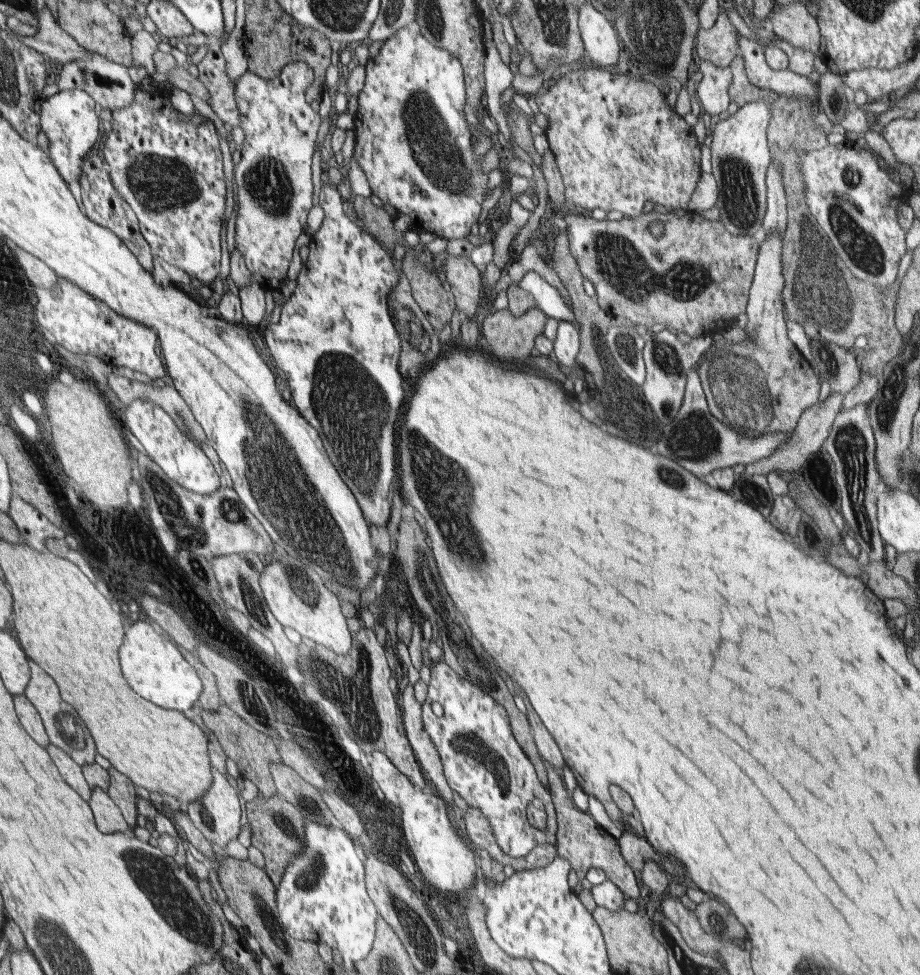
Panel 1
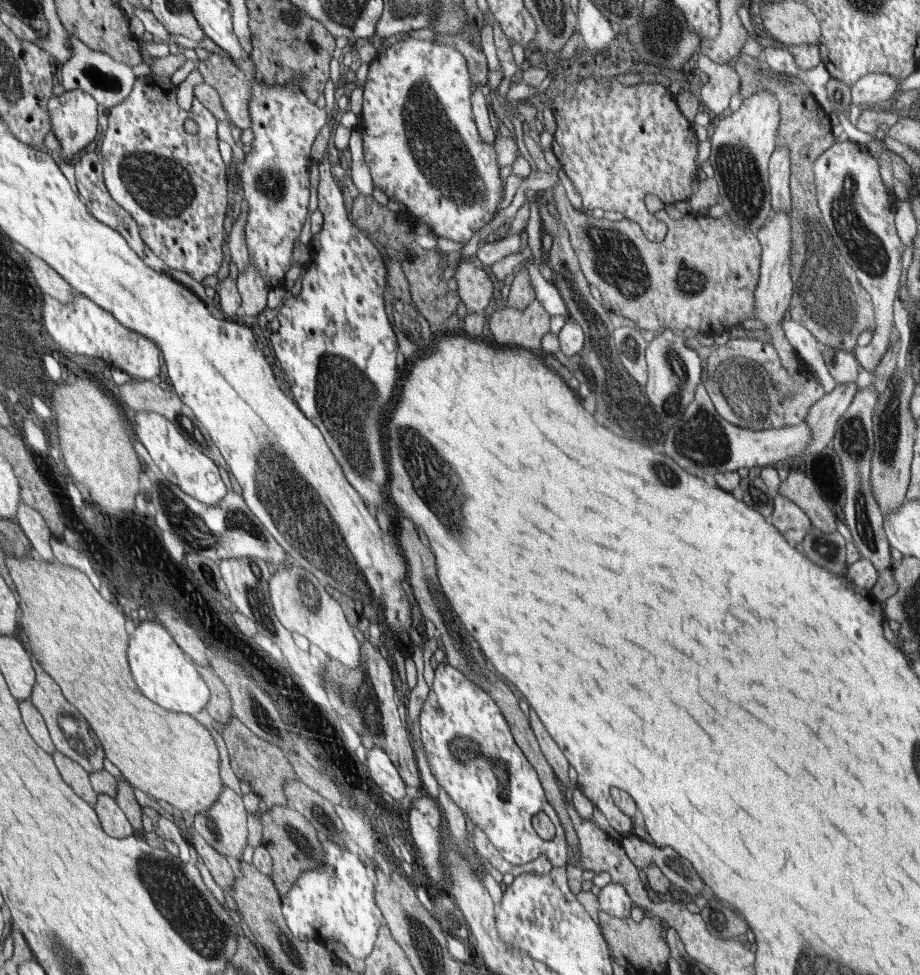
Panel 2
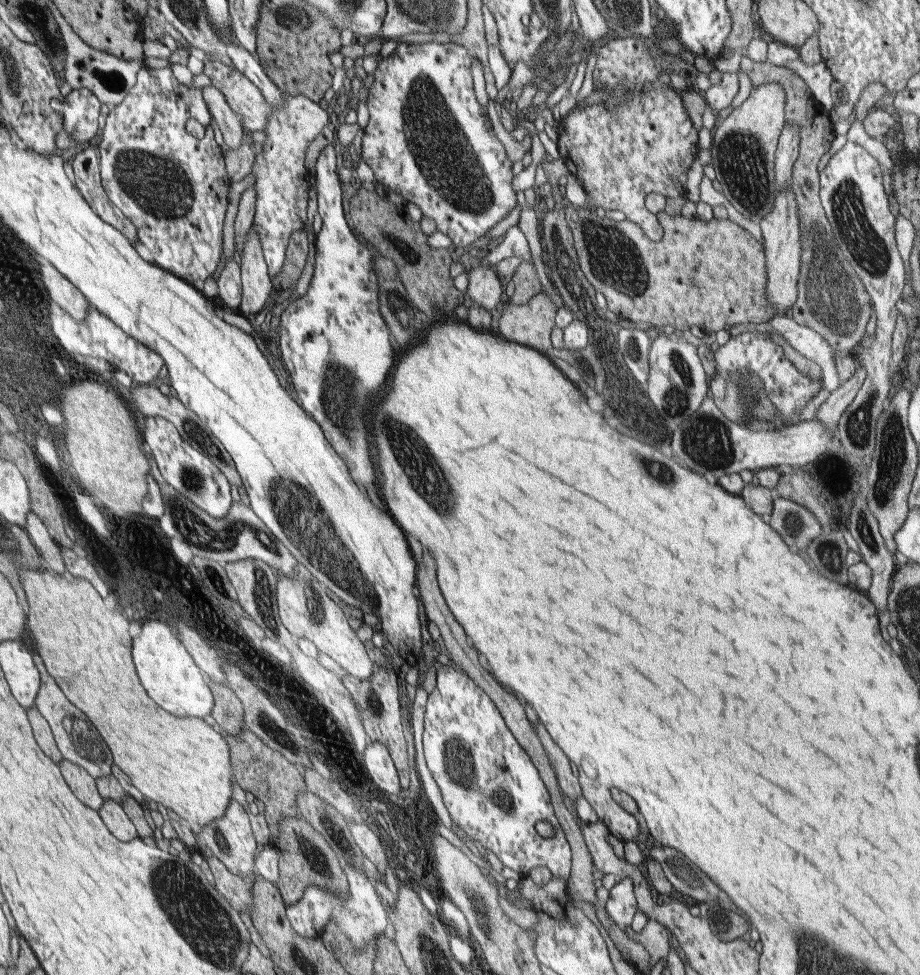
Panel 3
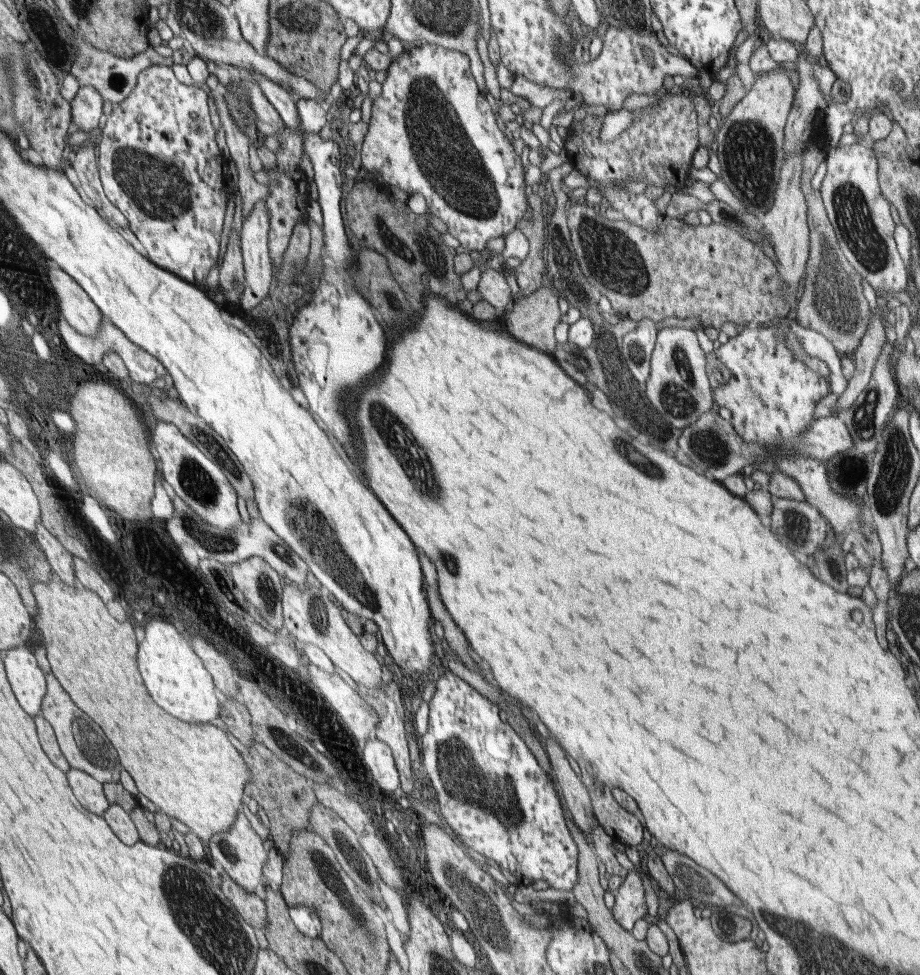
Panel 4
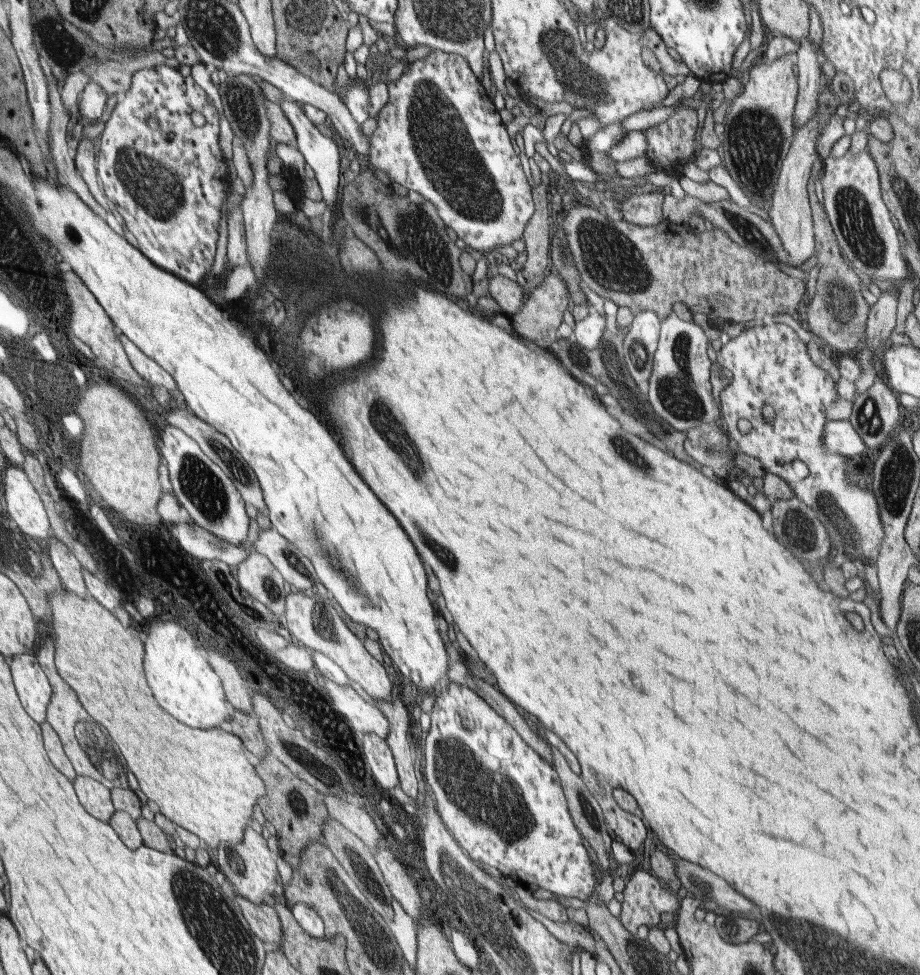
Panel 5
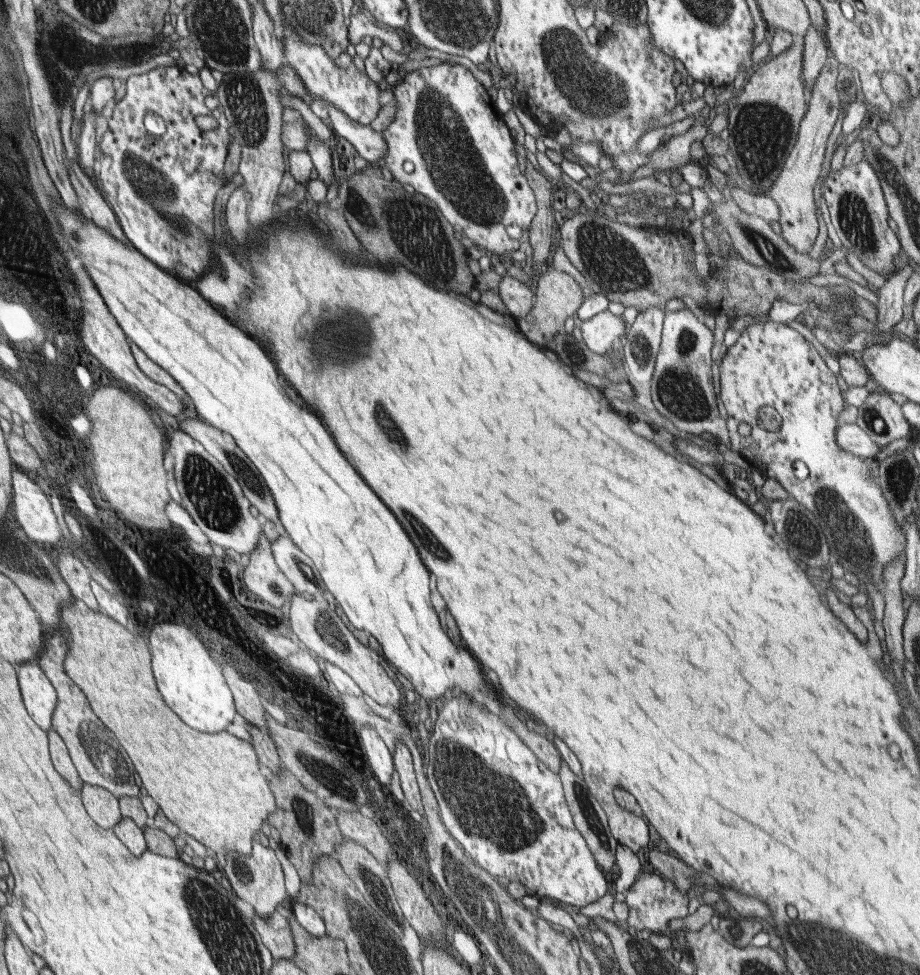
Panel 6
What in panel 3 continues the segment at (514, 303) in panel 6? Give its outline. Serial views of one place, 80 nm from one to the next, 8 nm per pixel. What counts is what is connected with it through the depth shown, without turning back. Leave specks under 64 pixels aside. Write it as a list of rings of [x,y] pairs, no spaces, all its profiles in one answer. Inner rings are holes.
[[[479,266],[467,272],[469,272],[470,279],[466,292],[474,303],[489,310],[505,304],[505,280],[497,275],[493,267]]]

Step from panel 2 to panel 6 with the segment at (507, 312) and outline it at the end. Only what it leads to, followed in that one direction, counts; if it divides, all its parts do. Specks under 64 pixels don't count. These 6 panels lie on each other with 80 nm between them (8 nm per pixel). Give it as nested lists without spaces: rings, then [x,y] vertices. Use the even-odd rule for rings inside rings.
[[[550,267],[538,274],[535,283],[532,283],[535,291],[535,299],[532,310],[524,317],[516,317],[518,328],[526,332],[526,337],[536,343],[548,346],[550,340],[563,331],[567,318],[576,317],[577,310],[585,301],[584,292],[580,284],[574,278],[562,271],[556,271]]]

